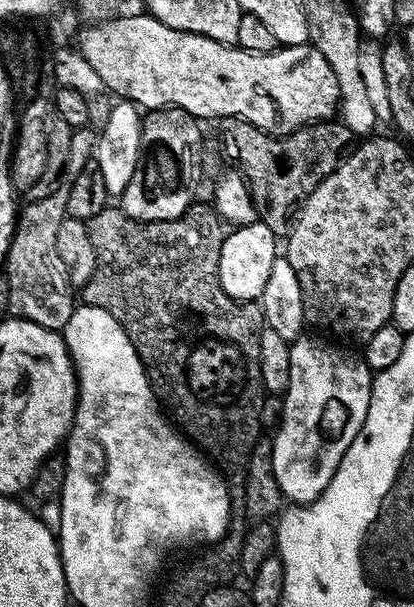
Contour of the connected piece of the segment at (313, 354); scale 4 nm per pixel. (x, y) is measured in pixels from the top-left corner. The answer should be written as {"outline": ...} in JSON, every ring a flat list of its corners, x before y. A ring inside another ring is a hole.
{"outline":[[299,336,290,343,292,376,282,398,282,416,273,435,272,468,286,500,314,502,328,488,344,452,368,416,372,372,361,357,353,358,326,342]]}

